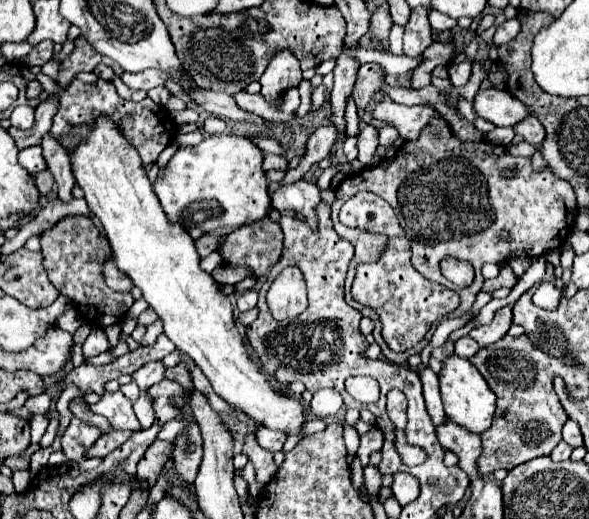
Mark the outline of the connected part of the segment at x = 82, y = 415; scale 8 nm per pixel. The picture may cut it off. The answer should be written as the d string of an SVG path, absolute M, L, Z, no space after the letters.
M80 396L80 398L74 398L74 400L70 402L70 412L74 414L74 418L78 418L78 420L82 420L82 422L86 422L86 424L96 426L96 428L102 432L102 436L106 436L106 434L112 432L110 422L106 422L106 418L102 418L102 416L98 416L98 414L94 414L94 412L90 410L90 406L84 402L82 396Z

